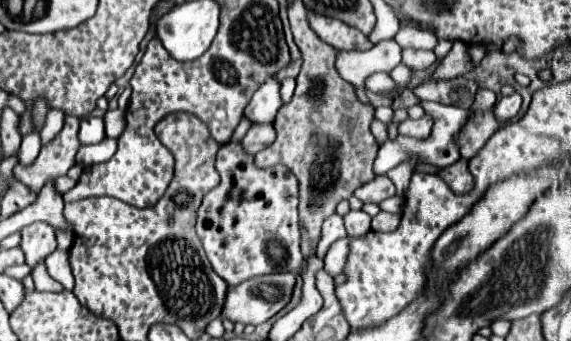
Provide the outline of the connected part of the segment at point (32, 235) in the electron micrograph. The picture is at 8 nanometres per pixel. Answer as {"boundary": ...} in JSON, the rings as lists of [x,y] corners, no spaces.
{"boundary":[[[35,222],[21,230],[20,248],[26,254],[26,264],[34,268],[56,250],[54,229],[45,222]]]}

